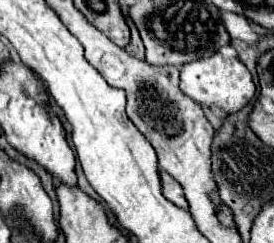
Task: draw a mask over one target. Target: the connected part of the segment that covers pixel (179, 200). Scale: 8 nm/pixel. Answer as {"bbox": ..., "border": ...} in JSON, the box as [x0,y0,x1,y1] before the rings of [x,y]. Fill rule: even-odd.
{"bbox":[160,170,188,208],"border":[[[160,170],[160,182],[162,182],[162,194],[172,202],[176,204],[178,208],[188,208],[188,202],[184,198],[184,190],[182,186],[164,170]]]}

